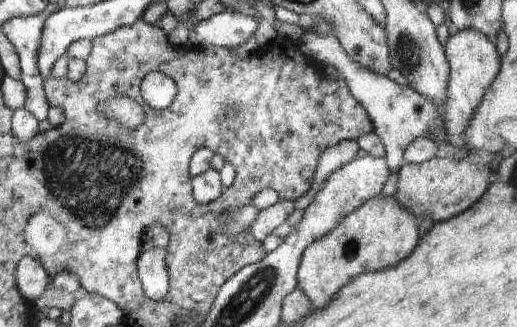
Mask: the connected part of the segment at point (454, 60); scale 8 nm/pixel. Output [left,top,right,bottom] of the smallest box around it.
[444,28,500,154]

